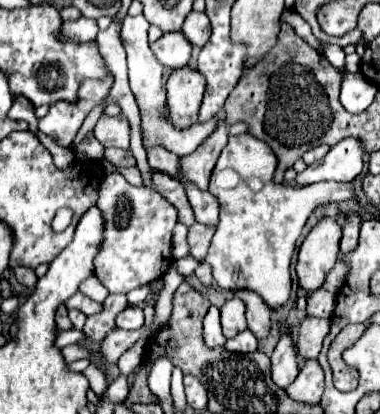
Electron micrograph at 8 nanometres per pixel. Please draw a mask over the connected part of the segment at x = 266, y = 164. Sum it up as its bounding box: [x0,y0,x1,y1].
[204,134,354,308]

